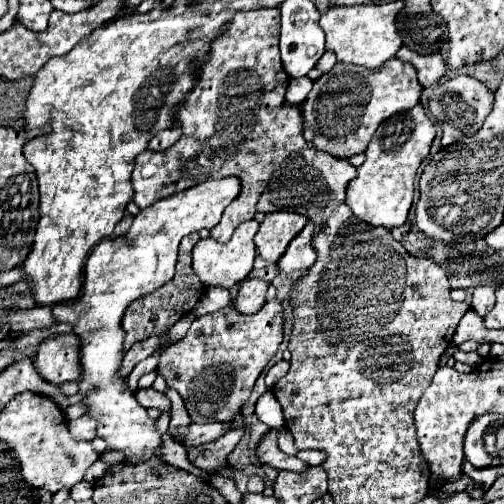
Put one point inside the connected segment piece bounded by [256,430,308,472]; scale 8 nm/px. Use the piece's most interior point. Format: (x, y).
(268, 452)

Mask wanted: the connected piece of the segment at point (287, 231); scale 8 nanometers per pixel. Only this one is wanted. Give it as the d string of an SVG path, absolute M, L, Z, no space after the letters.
M296 212L266 214L254 236L258 254L268 262L278 262L286 252L290 240L304 228L306 220L306 216Z

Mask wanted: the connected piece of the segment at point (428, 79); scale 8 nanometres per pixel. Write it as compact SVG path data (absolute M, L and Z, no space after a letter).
M402 46L396 52L396 58L404 60L404 62L410 62L416 68L418 82L422 86L432 86L446 72L446 64L444 64L440 54L426 54L424 56L424 54L418 54L418 52L410 50L408 46Z

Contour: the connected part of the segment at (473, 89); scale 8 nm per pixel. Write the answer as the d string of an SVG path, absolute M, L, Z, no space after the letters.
M454 76L444 82L438 82L432 88L428 110L434 116L434 120L442 126L442 146L450 146L456 138L470 136L482 126L484 118L492 110L492 92L472 76Z

